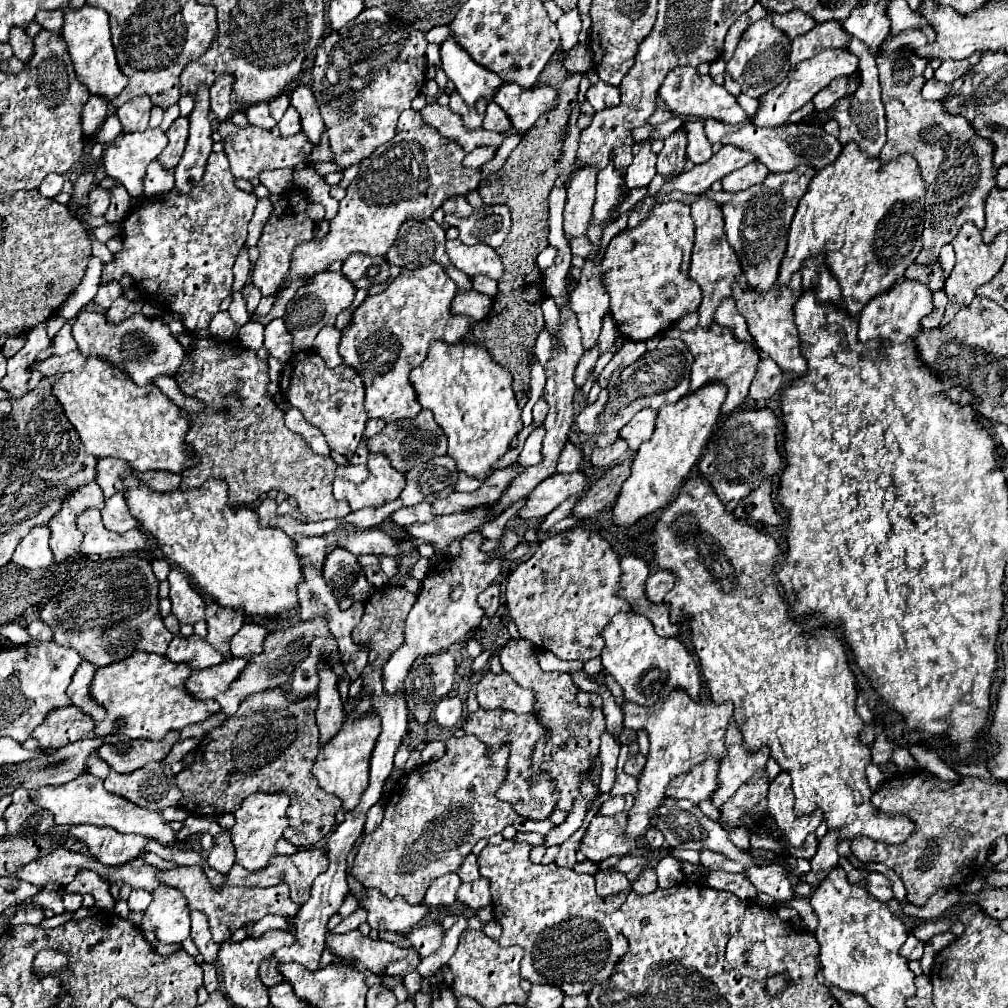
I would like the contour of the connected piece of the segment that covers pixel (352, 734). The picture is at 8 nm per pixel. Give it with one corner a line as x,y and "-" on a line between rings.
370,709
362,715
350,713
344,717
340,731
320,747
316,763
312,767
312,775
318,779
320,787
328,793
334,793
342,799
342,807
346,811
354,809
366,791
368,783
368,769
370,769
370,755
374,751
376,735
380,733
380,719
378,715

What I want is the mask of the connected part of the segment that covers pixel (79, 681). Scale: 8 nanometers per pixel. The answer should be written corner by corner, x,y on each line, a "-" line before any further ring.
82,659
80,667
76,669
72,683
68,685
68,697
72,701
72,705
76,705
82,713
92,715
94,721
102,719
102,715
106,711
102,711
102,707
98,707
98,703
94,703
94,699
90,699
90,679
94,677
96,665
92,665
90,661

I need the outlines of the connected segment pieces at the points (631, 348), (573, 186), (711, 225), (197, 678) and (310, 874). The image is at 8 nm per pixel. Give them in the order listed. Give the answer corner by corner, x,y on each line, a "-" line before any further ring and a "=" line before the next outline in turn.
632,341
625,342
622,349
615,355
615,357
605,366
600,374
598,381
602,389
605,389
609,383
614,370
619,366
627,367
636,362
644,353
647,348
645,341
=
580,167
570,185
568,185
568,199
564,209
564,233
572,237
586,235
586,223
590,221
590,211
594,205
594,183
596,183
598,169
594,167
=
698,195
696,201
690,207
692,207
694,229
696,229
696,239
694,239
694,249
692,249
692,263
690,263
690,277
694,281
698,281
698,285
702,287
703,300
698,308
698,324
702,327
708,327
713,321
716,307
726,297
732,295
732,283
736,281
736,283
742,285
742,283
746,283
746,277
744,277
744,271
740,267
740,259
738,259
736,251
726,241
722,207
706,195
=
232,657
220,665
192,671
184,687
194,699
202,699
202,701
214,699
214,695
230,687
230,683
240,675
246,663
248,663
248,657
=
300,849
298,853
290,855
290,857
282,857
282,855
276,855
274,859
270,859
270,865
262,871
256,871
256,873
248,873
244,867
240,865
234,865
230,869
230,873
226,875
226,883
230,885
238,885
238,887
272,887
272,885
278,885
278,883
288,883
290,885
290,899
298,905
306,903
306,899
310,897
310,887
312,887
312,881
324,873
328,867
328,857
324,851
320,849

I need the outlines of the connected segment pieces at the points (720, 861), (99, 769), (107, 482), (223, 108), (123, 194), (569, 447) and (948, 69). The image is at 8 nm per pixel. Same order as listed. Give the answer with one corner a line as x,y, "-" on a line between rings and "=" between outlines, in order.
710,849
700,851
698,865
708,869
708,871
726,871
726,873
744,873
746,871
744,865
730,861
726,857
722,857
722,853
716,853
716,851
710,851
=
92,753
88,758
88,767
90,774
104,780
110,771
108,764
97,756
97,753
=
102,457
96,465
96,483
102,487
104,497
110,497
118,491
124,491
122,477
130,473
128,463
122,463
122,459
114,457
=
222,73
210,87
210,101
212,101
212,111
216,113
218,121
226,121
232,111
232,83
234,75
=
122,185
116,189
110,189
110,191
112,191
112,201
110,201
110,207
108,207
104,219
110,223
116,223
126,217
126,211
130,207
130,195
=
566,443
566,447
562,449
562,459
558,459
556,471
558,473
574,473
580,467
580,459
582,459
580,449
572,443
=
976,51
976,53
972,53
968,59
962,59
962,61
948,59
948,61
944,61
944,63
936,69
934,77
936,77
938,81
952,83
954,79
958,79
958,77
966,75
966,73
970,71
970,67
974,67
974,65
982,59
982,55
984,55
984,51

